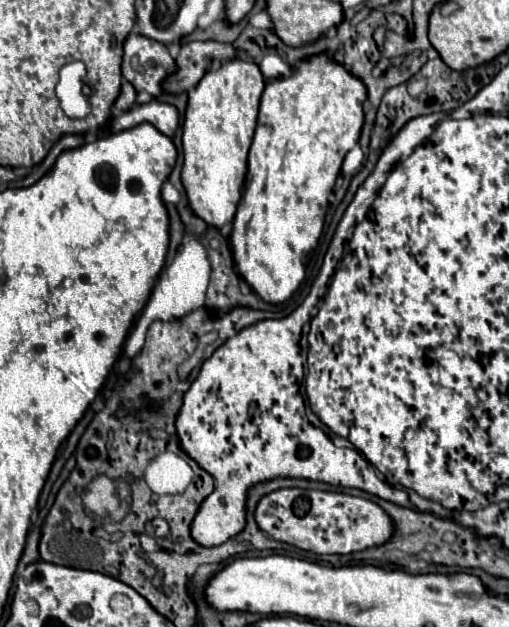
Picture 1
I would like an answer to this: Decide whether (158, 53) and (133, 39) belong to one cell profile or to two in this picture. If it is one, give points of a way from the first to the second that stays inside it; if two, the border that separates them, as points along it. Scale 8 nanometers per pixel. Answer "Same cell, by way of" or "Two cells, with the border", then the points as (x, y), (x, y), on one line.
Same cell, by way of (147, 49)

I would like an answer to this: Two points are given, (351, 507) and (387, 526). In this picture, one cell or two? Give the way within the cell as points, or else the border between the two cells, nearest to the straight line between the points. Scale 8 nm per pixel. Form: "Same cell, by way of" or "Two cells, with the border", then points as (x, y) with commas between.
Same cell, by way of (371, 506)

